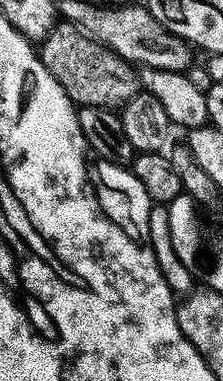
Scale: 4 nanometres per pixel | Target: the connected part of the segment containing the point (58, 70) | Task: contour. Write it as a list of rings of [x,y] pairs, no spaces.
[[[65,22],[55,23],[50,33],[40,42],[42,65],[60,82],[75,105],[87,108],[117,109],[127,104],[140,90],[140,76],[127,60],[120,59],[115,52],[102,44],[92,42],[80,30]]]

